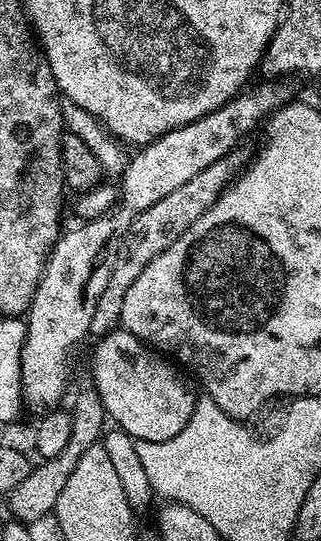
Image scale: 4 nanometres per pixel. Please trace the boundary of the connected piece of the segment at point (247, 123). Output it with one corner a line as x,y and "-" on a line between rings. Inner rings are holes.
266,79
258,85
247,88
238,94
234,100
229,101
224,107
204,115
187,125
176,127
164,135
160,135
156,140
150,141
147,145
141,146
131,156
128,167
120,175
120,204
113,210
111,221
105,216
94,220
87,220
79,224
79,229
67,228
54,244
46,266
42,272
40,283
36,287
36,295
30,300
28,316
26,322
26,342
22,344
22,396
25,404
30,405
37,411
45,410
47,407
54,407
59,404
62,392
66,389
66,380
70,377
70,352
74,349
74,344
82,340
90,333
92,315
96,311
96,303
100,299
104,287
108,287
108,275
112,271
114,256
118,250
117,244
111,243
115,240
113,229
117,231
125,230
127,225
132,223
132,219
140,211
152,207
159,199
164,199
164,195
169,195
171,191
176,191
176,187
188,183
199,171
204,171
204,167
216,163
216,159
224,159
224,155
235,152
238,145
254,128
261,126
277,109
282,109
290,104
292,94
285,80

